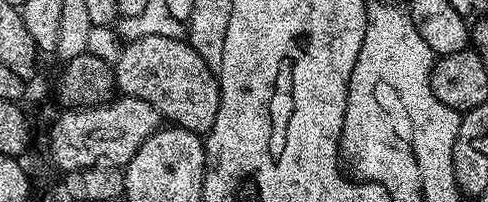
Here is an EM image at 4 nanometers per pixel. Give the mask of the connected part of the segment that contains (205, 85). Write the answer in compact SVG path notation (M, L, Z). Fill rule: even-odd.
M145 37L124 43L119 61L114 61L115 86L124 96L136 96L159 112L164 121L190 132L210 132L217 118L219 82L216 73L193 50L186 39Z

